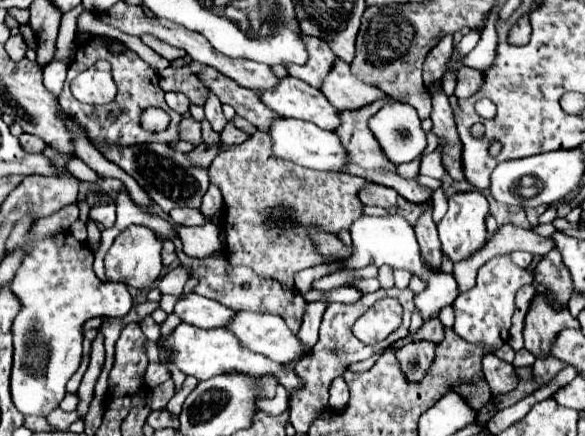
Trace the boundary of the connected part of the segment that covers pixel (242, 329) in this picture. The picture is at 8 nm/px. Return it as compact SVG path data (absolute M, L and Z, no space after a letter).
M237 311L225 329L231 331L243 347L249 347L277 363L287 363L307 353L297 335L293 335L277 315Z

